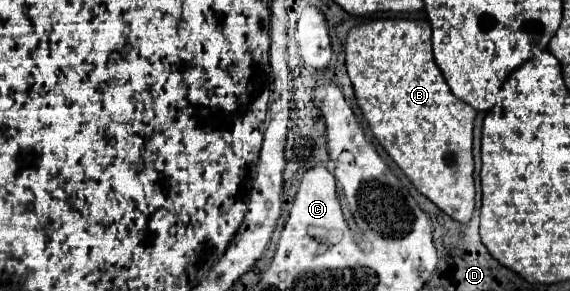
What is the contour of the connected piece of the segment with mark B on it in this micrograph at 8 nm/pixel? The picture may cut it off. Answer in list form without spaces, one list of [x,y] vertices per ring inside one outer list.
[[[376,19],[356,25],[346,39],[346,69],[354,85],[358,107],[362,109],[374,137],[404,171],[412,185],[434,205],[460,223],[468,223],[474,213],[474,159],[472,127],[476,111],[450,93],[432,55],[432,27],[428,21]]]

